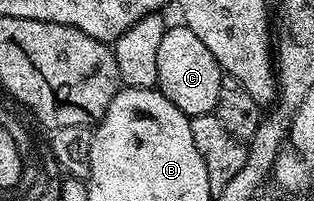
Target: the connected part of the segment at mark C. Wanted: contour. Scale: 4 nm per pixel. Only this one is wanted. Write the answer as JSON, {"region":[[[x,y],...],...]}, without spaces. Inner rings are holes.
{"region":[[[187,26],[169,27],[158,45],[158,88],[164,97],[191,118],[215,113],[222,69],[205,44]]]}

